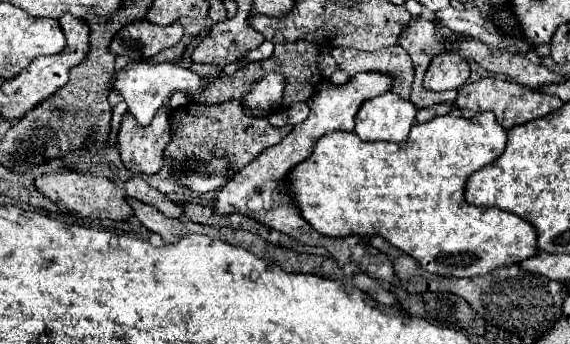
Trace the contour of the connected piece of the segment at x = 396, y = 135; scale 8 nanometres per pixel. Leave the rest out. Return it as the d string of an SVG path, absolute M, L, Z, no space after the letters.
M394 93L368 99L358 115L354 133L364 141L406 141L416 117L416 107Z

